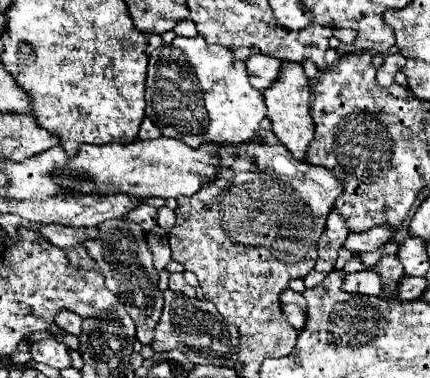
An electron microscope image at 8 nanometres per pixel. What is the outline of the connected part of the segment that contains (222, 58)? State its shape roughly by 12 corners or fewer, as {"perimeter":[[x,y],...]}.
{"perimeter":[[200,34],[148,58],[164,136],[242,144],[266,118],[244,62]]}

